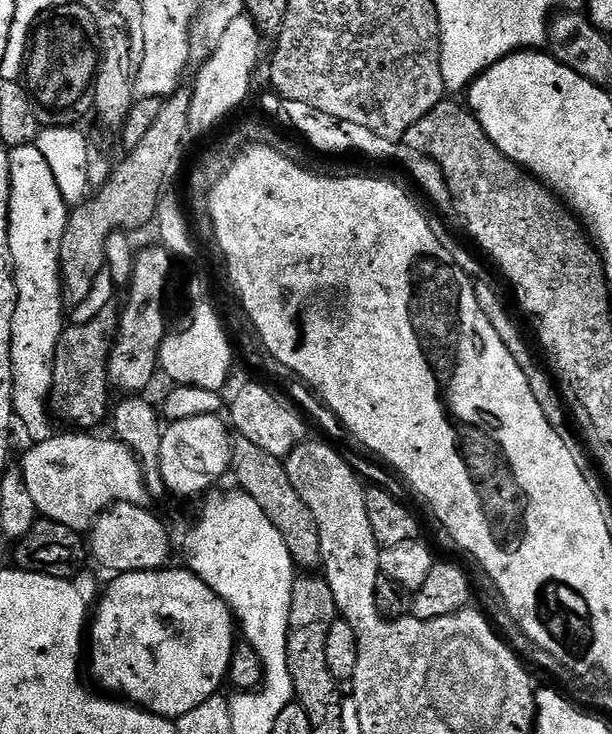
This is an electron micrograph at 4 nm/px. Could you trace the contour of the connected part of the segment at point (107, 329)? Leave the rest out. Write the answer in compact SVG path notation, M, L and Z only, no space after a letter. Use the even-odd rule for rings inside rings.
M108 304L93 320L85 324L65 327L56 347L56 361L52 363L52 395L50 408L57 417L77 424L80 430L96 430L110 416L108 404L108 359L112 353L112 341L120 326L119 307Z

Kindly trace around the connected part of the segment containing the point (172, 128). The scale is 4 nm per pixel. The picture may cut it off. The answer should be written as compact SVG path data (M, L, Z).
M181 90L167 97L162 114L158 114L154 126L150 126L142 142L138 142L138 146L127 153L128 157L113 167L109 182L69 215L60 251L60 278L64 298L69 305L82 303L91 294L100 271L105 271L106 244L112 234L140 228L143 224L151 225L155 221L156 211L165 199L164 191L168 183L180 172L180 163L184 160L184 143L190 140L188 127L191 96L191 91Z

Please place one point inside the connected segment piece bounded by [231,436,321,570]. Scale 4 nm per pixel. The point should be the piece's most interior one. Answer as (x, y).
(262, 476)

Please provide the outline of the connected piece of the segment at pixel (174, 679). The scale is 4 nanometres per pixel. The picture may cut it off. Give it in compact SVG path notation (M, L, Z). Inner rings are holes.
M165 566L155 572L119 573L113 579L116 581L105 590L100 605L94 608L94 615L90 620L90 640L92 636L92 672L102 687L109 688L109 693L119 694L125 701L131 702L137 708L143 708L154 715L179 718L190 714L190 710L202 706L202 702L206 702L206 698L215 696L221 691L220 683L222 685L225 683L232 650L238 643L238 625L228 603L218 594L214 594L214 590L210 590L210 586L206 586L206 582L202 582L202 578L198 578L194 573L188 571L187 567L172 567Z

